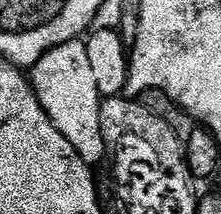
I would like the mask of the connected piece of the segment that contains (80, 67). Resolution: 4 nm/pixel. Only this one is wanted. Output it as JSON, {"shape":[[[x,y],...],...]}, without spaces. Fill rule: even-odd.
{"shape":[[[76,39],[51,49],[31,69],[30,81],[40,106],[47,112],[48,119],[62,132],[62,136],[66,136],[75,150],[81,151],[88,167],[94,172],[104,169],[107,171],[110,163],[100,139],[102,99],[91,72],[87,45]],[[84,138],[88,138],[88,148],[84,147]]]}

